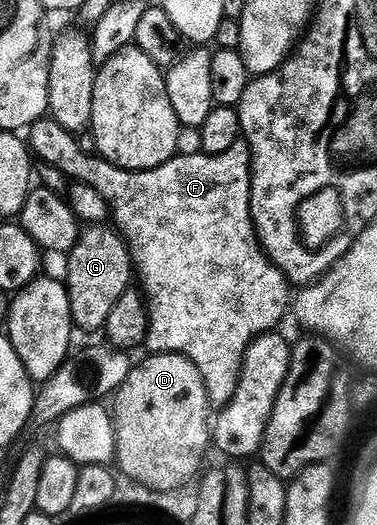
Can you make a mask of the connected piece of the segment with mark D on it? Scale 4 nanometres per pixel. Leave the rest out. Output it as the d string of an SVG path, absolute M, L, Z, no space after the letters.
M159 352L147 357L143 364L138 362L133 365L127 380L112 400L116 464L122 467L119 468L121 475L152 491L176 492L186 488L199 475L202 455L212 444L210 396L206 393L208 380L190 359L176 352Z

